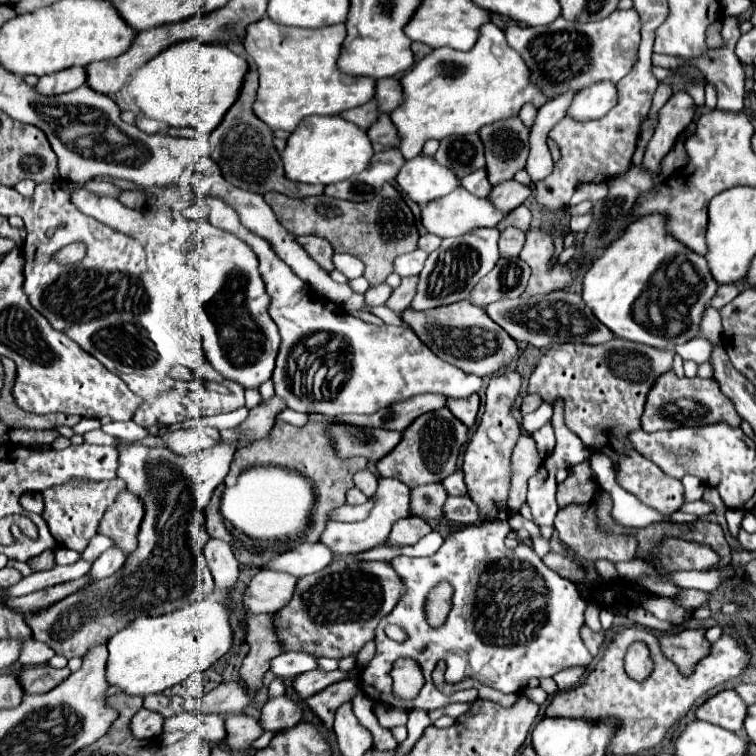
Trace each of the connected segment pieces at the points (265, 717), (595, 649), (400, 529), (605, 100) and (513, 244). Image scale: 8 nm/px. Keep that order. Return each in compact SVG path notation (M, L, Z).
M287 697L269 699L261 711L261 729L277 735L283 729L297 725L301 719L301 709Z
M583 625L583 627L581 627L581 639L583 639L585 647L589 649L589 653L591 653L593 657L597 657L597 655L599 655L599 647L601 647L601 643L603 643L603 633L601 633L601 631L593 631L593 629L589 629L587 625Z
M407 517L407 519L399 519L387 539L387 545L395 545L395 547L403 547L403 545L414 545L425 537L431 531L431 525L425 523L423 519L417 517Z
M609 81L593 83L593 85L581 89L579 93L575 93L575 97L573 97L573 101L571 101L569 109L567 109L567 117L577 119L577 121L599 119L615 103L617 103L615 83L609 83Z
M507 227L499 239L501 257L517 257L525 245L525 231L517 231L515 227Z

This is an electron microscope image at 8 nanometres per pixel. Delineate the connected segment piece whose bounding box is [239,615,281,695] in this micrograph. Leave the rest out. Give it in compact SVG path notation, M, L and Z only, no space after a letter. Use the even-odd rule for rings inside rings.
M251 615L247 619L249 653L239 669L239 679L249 687L249 691L253 691L253 695L263 687L263 675L269 669L271 657L281 655L281 647L271 629L271 617L273 615Z

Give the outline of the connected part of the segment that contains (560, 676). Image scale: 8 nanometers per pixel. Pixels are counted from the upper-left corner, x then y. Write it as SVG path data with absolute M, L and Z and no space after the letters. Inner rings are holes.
M575 667L563 670L561 673L557 673L553 679L555 679L555 683L557 683L558 690L563 691L575 686L580 680L585 669L585 667Z

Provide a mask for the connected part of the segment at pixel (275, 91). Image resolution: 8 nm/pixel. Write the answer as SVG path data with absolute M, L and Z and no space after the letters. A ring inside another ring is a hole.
M269 17L251 23L245 33L245 49L259 69L259 89L253 113L269 129L293 131L309 115L339 115L373 99L375 79L351 77L337 69L337 57L345 39L345 25L323 29L281 27Z

